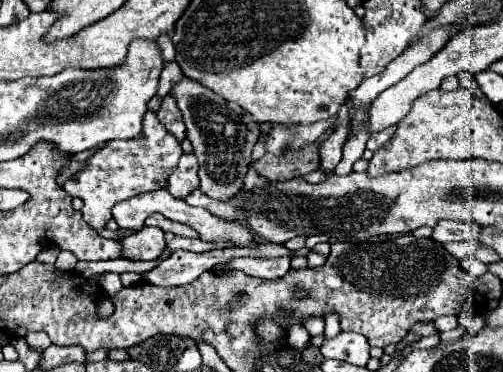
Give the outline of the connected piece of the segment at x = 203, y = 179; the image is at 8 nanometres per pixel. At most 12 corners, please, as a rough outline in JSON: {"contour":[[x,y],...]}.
{"contour":[[182,76],[170,94],[200,162],[200,188],[232,198],[258,124]]}

